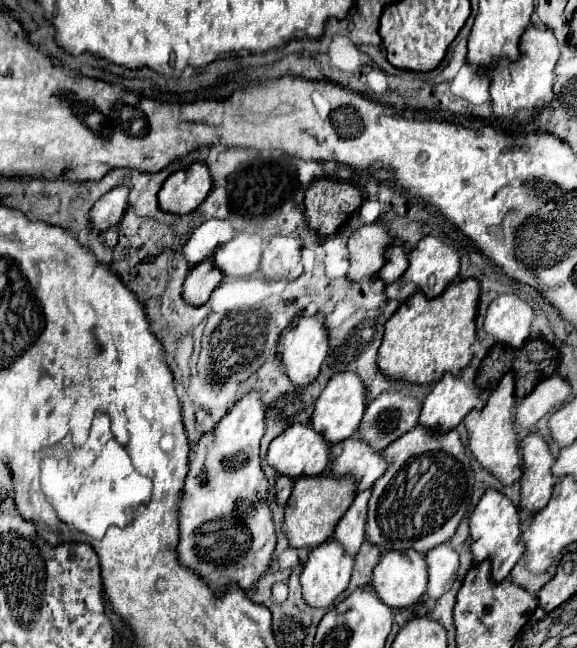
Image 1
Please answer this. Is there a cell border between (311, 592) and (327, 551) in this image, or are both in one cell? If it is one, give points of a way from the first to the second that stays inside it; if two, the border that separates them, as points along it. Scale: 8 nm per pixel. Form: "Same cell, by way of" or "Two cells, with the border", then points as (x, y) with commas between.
Same cell, by way of (318, 585), (319, 571)

